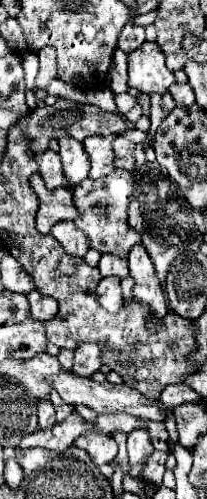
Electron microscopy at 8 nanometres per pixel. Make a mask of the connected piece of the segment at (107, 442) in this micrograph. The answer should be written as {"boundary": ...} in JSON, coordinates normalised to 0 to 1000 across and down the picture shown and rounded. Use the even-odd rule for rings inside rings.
{"boundary":[[[420,868],[420,872],[391,872],[353,892],[391,892],[401,900],[420,900],[420,908],[440,912],[449,928],[459,932],[498,932],[498,928],[556,928],[556,916],[565,916],[565,888],[536,872],[507,872],[507,868]]]}

